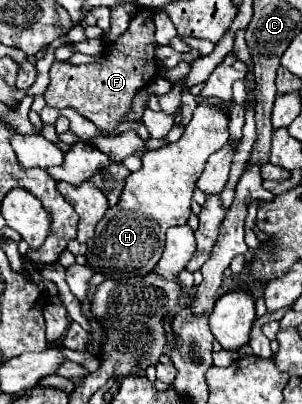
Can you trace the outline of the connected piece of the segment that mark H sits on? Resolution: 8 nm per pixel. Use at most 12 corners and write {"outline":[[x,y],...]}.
{"outline":[[197,104],[145,152],[87,242],[105,278],[149,274],[187,224],[227,110]]}

